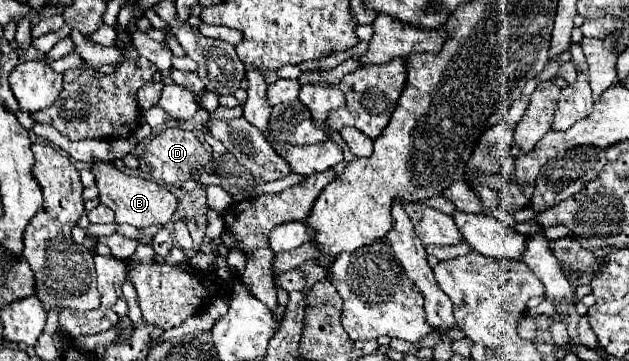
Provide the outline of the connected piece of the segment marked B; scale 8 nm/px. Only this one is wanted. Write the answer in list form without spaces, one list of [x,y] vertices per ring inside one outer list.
[[[91,162],[91,172],[95,174],[95,184],[99,188],[99,200],[107,204],[115,212],[117,224],[131,224],[135,228],[147,228],[151,224],[167,224],[175,210],[177,210],[177,198],[157,182],[151,182],[141,176],[129,176],[121,172],[113,162]]]

